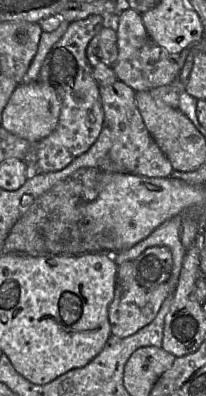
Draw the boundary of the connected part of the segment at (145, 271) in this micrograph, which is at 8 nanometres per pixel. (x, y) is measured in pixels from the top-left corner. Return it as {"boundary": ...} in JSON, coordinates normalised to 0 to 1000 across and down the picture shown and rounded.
{"boundary":[[[806,621],[714,626],[650,657],[655,702],[680,722],[714,730],[811,712],[835,677],[835,639]]]}

